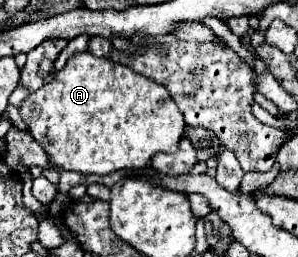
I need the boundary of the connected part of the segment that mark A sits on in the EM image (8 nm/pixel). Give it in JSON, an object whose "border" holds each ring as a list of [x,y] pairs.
{"border":[[[89,50],[71,56],[51,82],[29,94],[19,106],[19,116],[27,124],[31,136],[45,148],[53,164],[81,174],[111,174],[123,168],[145,168],[153,154],[175,152],[185,128],[183,114],[165,86],[159,86],[129,66],[109,58],[97,58]]]}

